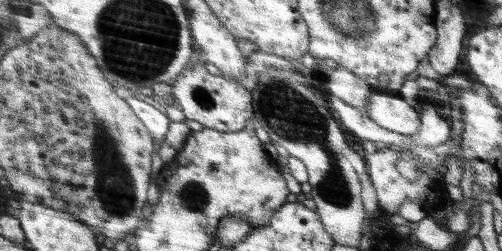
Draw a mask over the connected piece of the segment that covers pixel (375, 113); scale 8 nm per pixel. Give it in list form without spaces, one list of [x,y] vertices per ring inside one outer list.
[[[379,89],[368,98],[367,110],[367,116],[375,124],[404,135],[415,134],[422,124],[419,114],[407,101],[397,98],[397,94],[379,93]]]

